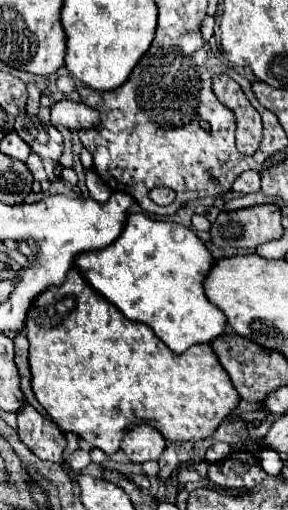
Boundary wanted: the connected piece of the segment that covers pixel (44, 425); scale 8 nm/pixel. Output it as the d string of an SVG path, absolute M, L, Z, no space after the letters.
M28 403L18 413L18 437L36 457L62 463L62 451L66 447L62 431L50 419L44 419Z

